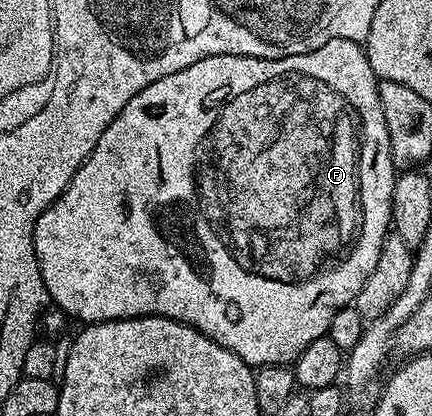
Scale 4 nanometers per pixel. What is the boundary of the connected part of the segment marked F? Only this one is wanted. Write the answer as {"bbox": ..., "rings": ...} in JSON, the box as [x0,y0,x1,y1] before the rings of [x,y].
{"bbox":[33,39,397,367],"rings":[[[329,39],[325,47],[317,47],[317,51],[305,55],[289,55],[281,59],[261,59],[260,57],[246,57],[245,55],[213,55],[177,71],[173,75],[165,75],[165,79],[157,79],[157,83],[149,83],[105,127],[105,135],[97,139],[97,147],[85,159],[83,166],[76,171],[73,179],[65,187],[65,191],[46,209],[37,219],[33,231],[33,247],[37,255],[37,263],[41,271],[41,279],[47,288],[47,296],[50,304],[56,310],[62,310],[68,318],[83,321],[79,323],[94,323],[96,321],[120,321],[130,317],[168,317],[174,321],[180,321],[182,325],[193,327],[201,331],[213,343],[233,351],[246,365],[262,367],[264,365],[290,366],[313,343],[313,339],[321,339],[327,336],[329,323],[333,323],[333,315],[337,315],[339,309],[348,308],[354,302],[356,295],[361,291],[365,279],[373,275],[373,267],[377,267],[377,255],[381,255],[383,240],[389,235],[391,223],[391,200],[393,199],[393,187],[397,176],[395,158],[391,155],[389,147],[389,131],[385,127],[385,115],[381,115],[381,99],[379,98],[380,80],[375,76],[373,67],[369,67],[367,50],[360,42],[349,39]]]}

